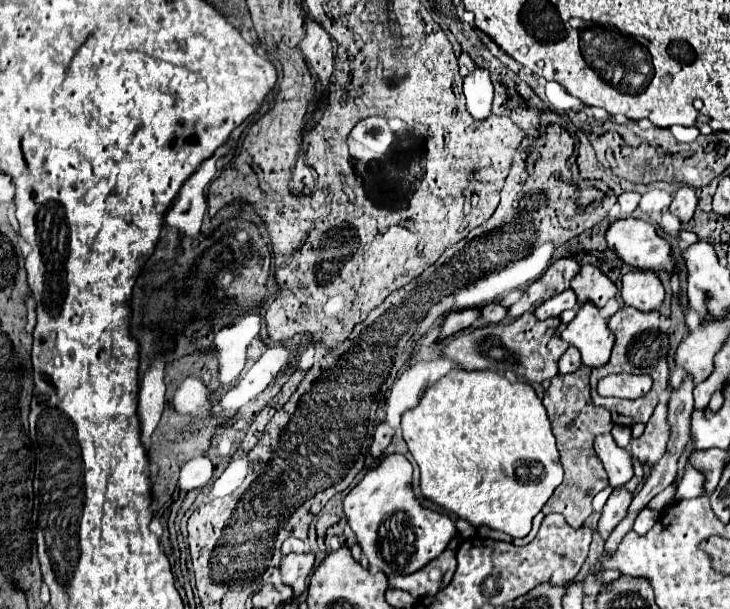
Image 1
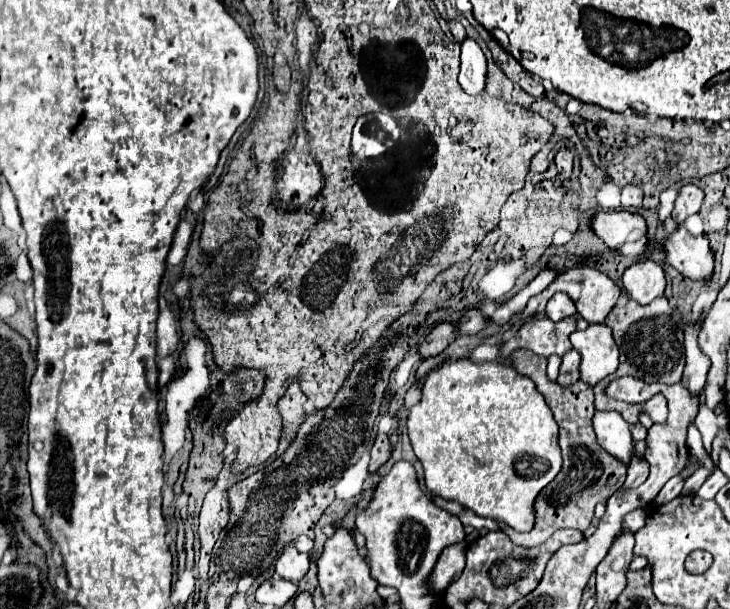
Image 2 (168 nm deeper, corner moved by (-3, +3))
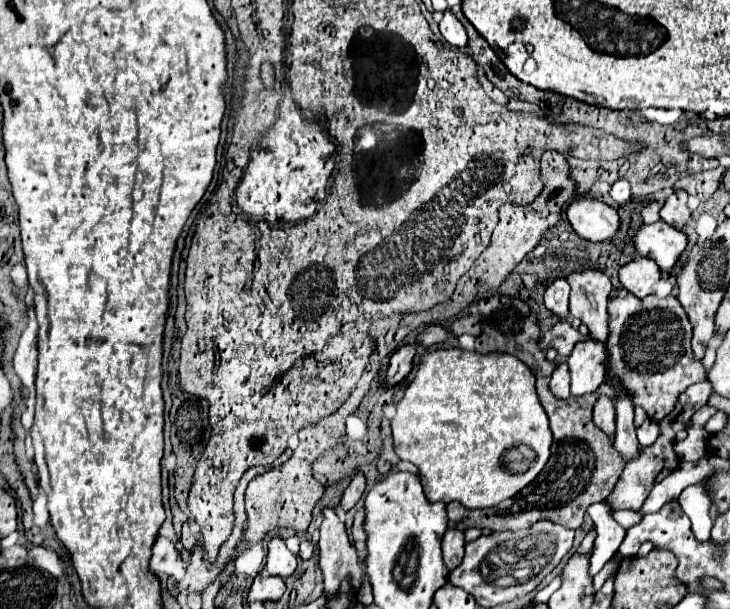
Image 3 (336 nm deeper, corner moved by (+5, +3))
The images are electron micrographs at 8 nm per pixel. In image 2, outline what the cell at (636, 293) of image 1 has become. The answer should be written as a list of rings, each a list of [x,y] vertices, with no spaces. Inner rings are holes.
[[[641,260],[625,270],[623,286],[631,300],[639,304],[649,304],[665,292],[663,268],[653,260]]]

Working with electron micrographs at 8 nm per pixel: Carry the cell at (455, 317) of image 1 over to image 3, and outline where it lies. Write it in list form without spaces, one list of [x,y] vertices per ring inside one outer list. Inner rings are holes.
[[[413,342],[413,344],[405,344],[399,350],[395,350],[381,386],[391,388],[391,386],[399,384],[411,372],[411,362],[413,362],[413,356],[415,356],[415,348],[417,348],[417,344]]]

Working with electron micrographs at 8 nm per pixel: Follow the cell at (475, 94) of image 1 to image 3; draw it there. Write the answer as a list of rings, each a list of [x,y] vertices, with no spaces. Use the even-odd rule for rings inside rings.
[[[445,10],[439,18],[439,30],[443,34],[443,38],[457,46],[457,48],[463,48],[467,46],[467,32],[463,28],[463,24],[457,20],[457,16],[451,12],[451,10]]]

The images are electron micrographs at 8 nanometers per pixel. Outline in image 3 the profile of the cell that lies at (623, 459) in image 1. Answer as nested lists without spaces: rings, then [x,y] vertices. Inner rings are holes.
[[[601,394],[597,398],[595,408],[593,408],[593,420],[607,436],[615,434],[615,406],[613,406],[613,400],[609,396]]]

